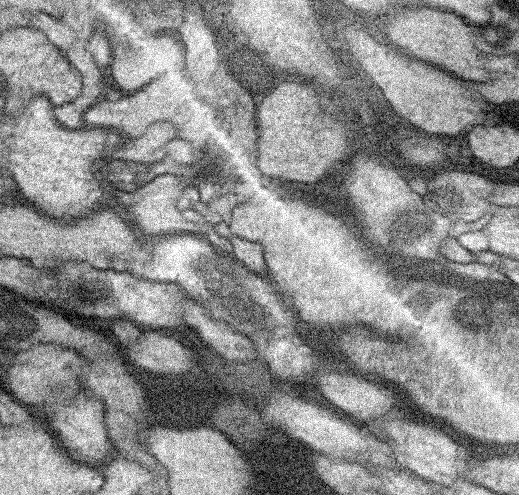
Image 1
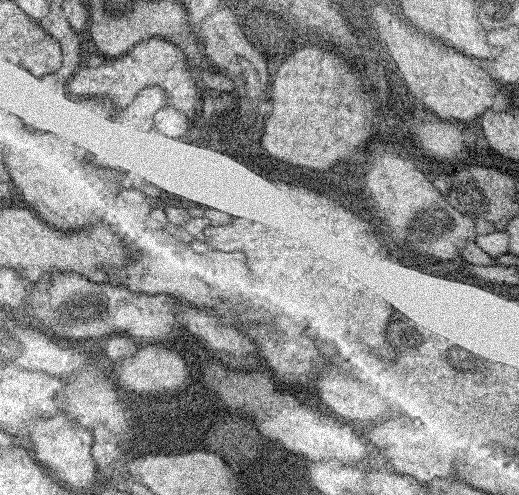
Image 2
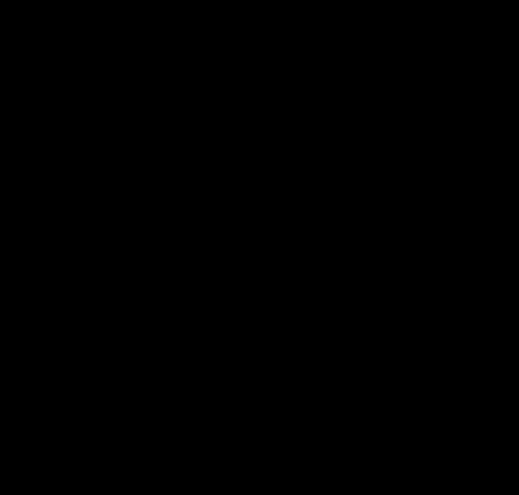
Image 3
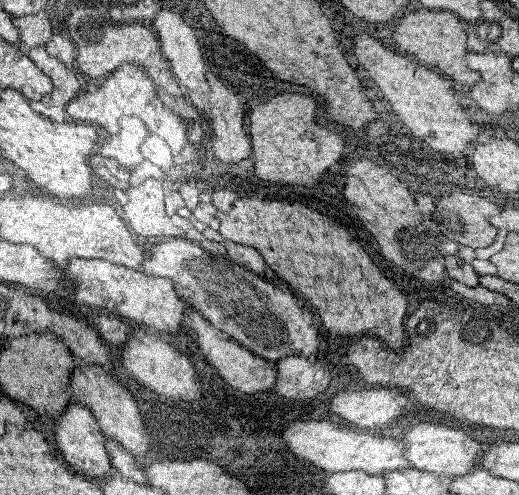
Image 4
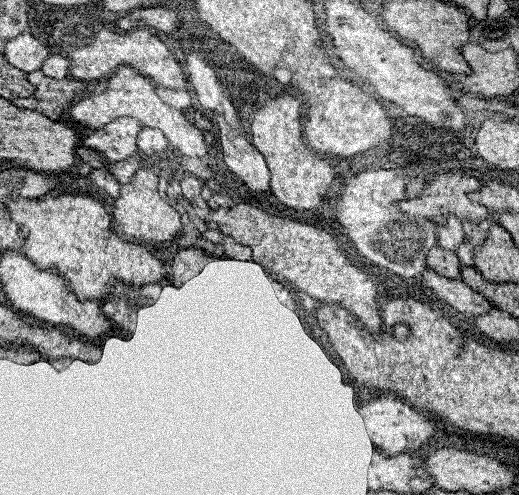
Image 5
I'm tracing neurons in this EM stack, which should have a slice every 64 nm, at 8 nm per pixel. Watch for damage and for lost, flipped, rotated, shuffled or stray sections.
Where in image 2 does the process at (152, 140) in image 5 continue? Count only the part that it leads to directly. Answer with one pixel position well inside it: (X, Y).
(175, 125)

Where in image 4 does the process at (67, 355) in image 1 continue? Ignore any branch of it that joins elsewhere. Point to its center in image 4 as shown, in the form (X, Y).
(39, 371)

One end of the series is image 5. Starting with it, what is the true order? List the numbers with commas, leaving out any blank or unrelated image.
5, 4, 1, 2

